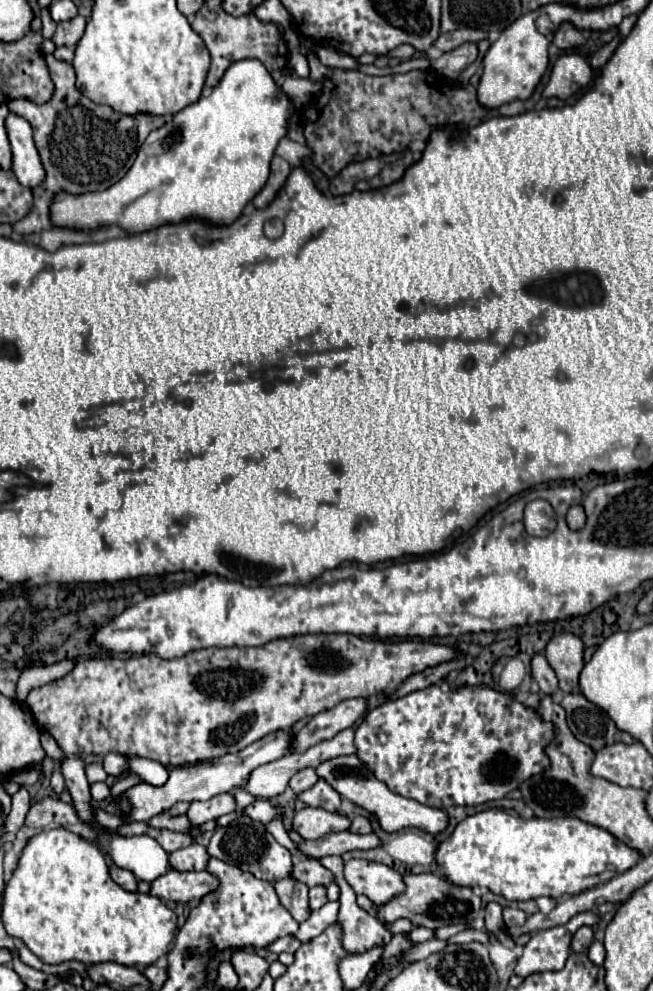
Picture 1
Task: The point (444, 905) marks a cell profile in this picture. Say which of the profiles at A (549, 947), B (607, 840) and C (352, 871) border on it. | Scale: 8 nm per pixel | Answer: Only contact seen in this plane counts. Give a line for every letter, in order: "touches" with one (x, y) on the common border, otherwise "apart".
A: apart
B: touches (453, 883)
C: touches (397, 894)

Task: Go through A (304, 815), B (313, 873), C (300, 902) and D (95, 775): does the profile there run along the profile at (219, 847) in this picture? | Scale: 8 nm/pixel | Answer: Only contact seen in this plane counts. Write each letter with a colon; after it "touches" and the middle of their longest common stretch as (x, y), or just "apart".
A: apart
B: touches (292, 868)
C: touches (281, 878)
D: apart

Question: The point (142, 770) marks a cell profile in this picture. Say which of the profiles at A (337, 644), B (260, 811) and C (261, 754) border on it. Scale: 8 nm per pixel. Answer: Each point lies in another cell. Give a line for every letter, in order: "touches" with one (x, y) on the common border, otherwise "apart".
A: touches (148, 758)
B: apart
C: touches (157, 784)

